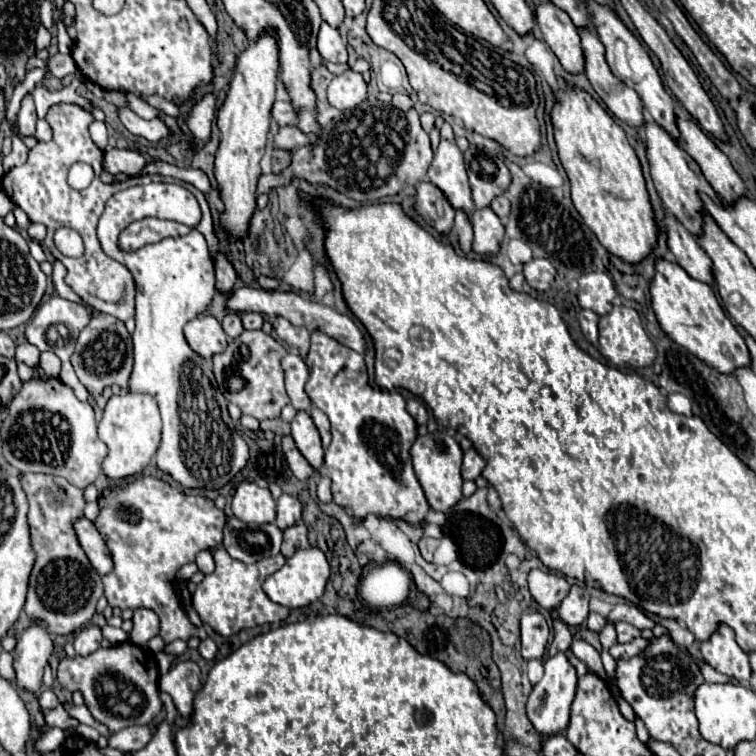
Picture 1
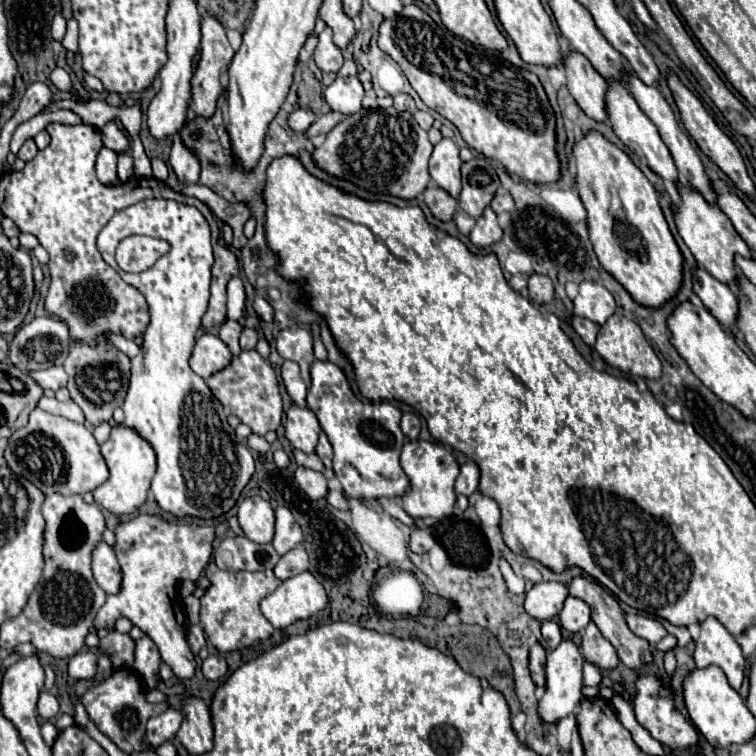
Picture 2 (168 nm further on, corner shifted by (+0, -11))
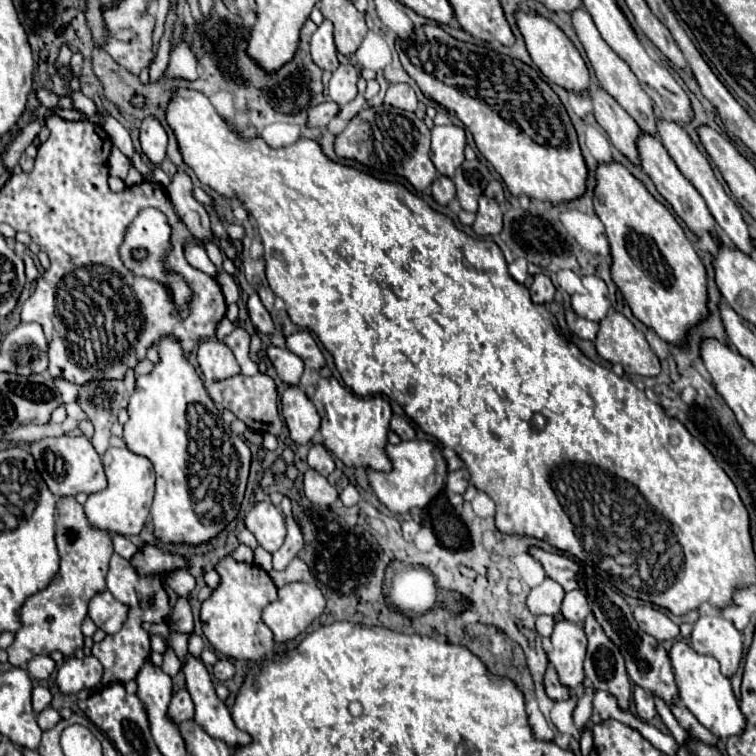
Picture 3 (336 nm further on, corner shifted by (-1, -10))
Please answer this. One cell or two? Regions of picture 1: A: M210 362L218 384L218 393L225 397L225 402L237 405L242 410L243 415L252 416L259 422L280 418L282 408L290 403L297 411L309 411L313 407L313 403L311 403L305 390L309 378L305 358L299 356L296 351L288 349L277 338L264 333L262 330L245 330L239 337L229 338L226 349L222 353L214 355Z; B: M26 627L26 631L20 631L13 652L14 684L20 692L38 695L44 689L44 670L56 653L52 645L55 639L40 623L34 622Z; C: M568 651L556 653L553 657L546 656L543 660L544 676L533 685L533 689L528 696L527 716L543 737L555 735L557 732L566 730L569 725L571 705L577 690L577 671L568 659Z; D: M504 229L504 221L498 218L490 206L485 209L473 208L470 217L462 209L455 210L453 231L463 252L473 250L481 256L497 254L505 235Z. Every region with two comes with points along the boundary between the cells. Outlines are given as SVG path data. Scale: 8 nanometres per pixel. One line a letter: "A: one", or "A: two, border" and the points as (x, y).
A: two, border (290, 350), (280, 360), (284, 373), (284, 387), (290, 402)
B: one
C: one
D: two, border (470, 217), (472, 233), (472, 249)

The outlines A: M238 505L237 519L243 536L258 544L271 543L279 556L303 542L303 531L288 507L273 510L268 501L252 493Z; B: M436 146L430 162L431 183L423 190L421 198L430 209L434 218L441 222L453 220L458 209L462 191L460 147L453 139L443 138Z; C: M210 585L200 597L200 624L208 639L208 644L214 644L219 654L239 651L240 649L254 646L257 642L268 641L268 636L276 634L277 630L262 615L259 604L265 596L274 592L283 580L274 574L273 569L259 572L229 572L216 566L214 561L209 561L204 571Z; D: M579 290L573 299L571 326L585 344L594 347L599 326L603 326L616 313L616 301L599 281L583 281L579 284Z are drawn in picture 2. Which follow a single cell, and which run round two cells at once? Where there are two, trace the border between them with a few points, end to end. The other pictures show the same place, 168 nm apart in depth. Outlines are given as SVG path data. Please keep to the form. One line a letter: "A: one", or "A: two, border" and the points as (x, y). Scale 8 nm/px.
A: two, border (275, 510), (274, 533), (271, 543)
B: two, border (432, 182), (444, 189), (457, 202)
C: one
D: two, border (574, 316), (585, 317), (599, 325)

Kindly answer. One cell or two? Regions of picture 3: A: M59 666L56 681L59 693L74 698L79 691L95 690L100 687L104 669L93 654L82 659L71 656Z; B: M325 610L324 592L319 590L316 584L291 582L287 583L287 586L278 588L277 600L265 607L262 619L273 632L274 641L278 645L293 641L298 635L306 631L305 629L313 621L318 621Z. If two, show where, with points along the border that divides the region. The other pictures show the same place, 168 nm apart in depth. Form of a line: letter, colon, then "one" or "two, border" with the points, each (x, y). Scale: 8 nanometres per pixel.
A: one
B: one

